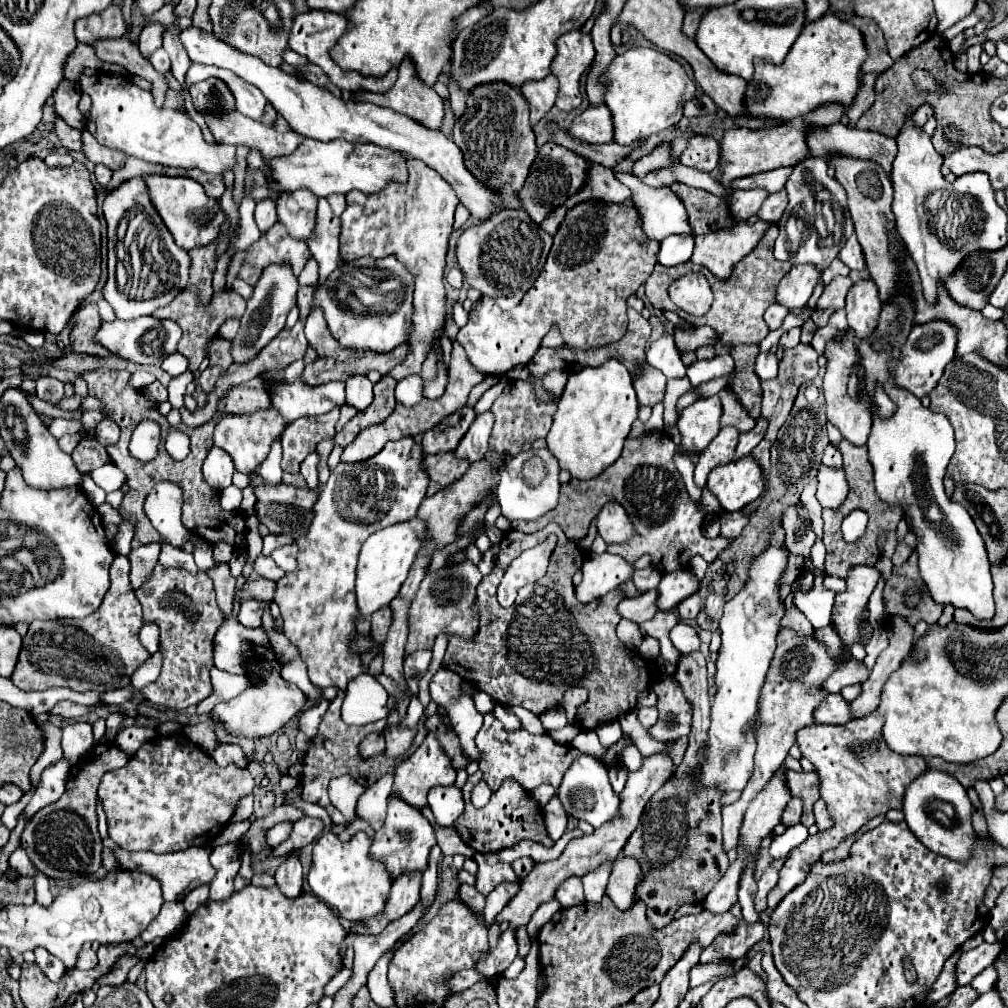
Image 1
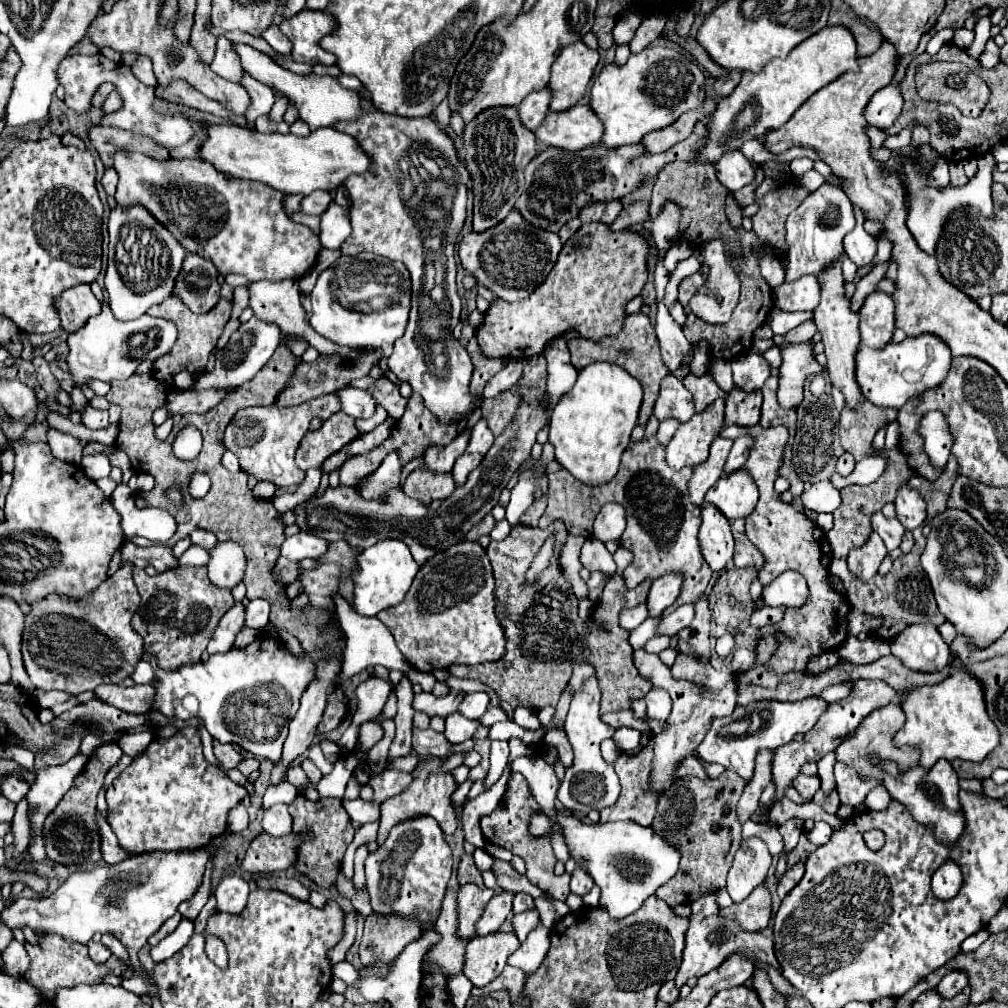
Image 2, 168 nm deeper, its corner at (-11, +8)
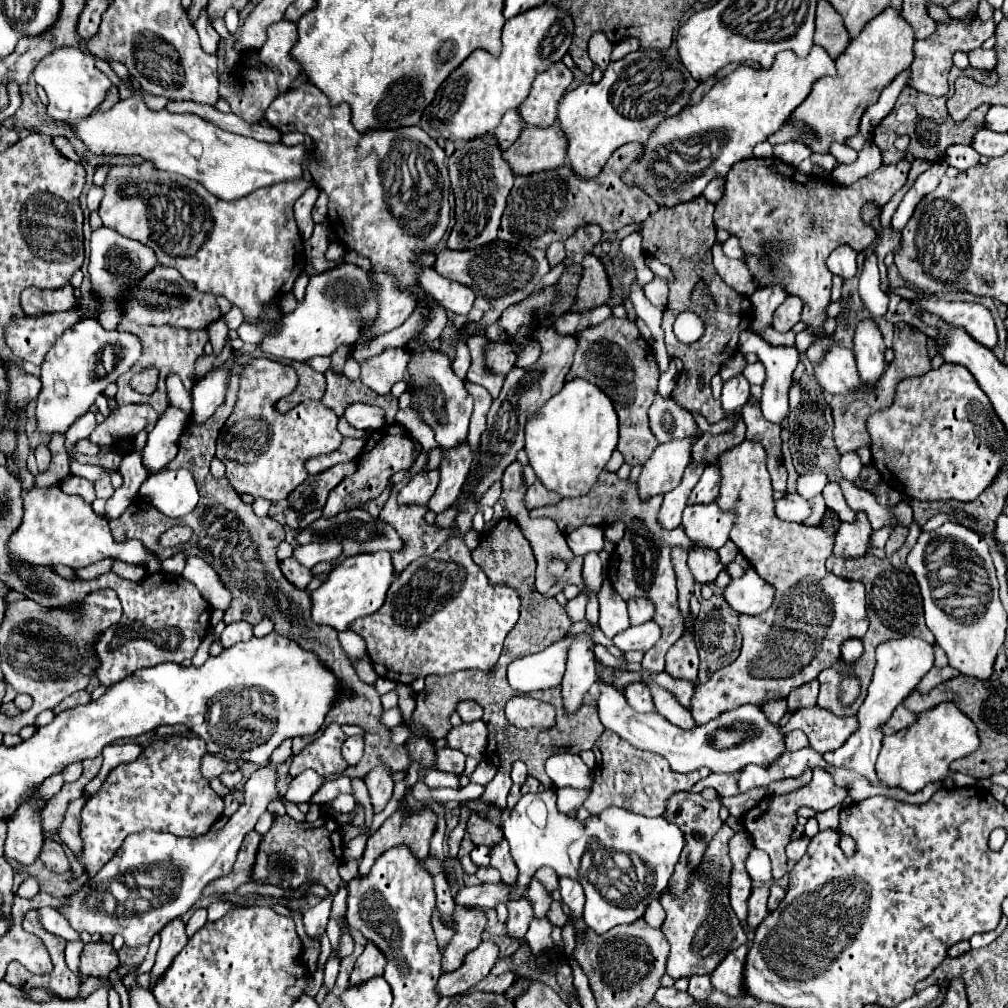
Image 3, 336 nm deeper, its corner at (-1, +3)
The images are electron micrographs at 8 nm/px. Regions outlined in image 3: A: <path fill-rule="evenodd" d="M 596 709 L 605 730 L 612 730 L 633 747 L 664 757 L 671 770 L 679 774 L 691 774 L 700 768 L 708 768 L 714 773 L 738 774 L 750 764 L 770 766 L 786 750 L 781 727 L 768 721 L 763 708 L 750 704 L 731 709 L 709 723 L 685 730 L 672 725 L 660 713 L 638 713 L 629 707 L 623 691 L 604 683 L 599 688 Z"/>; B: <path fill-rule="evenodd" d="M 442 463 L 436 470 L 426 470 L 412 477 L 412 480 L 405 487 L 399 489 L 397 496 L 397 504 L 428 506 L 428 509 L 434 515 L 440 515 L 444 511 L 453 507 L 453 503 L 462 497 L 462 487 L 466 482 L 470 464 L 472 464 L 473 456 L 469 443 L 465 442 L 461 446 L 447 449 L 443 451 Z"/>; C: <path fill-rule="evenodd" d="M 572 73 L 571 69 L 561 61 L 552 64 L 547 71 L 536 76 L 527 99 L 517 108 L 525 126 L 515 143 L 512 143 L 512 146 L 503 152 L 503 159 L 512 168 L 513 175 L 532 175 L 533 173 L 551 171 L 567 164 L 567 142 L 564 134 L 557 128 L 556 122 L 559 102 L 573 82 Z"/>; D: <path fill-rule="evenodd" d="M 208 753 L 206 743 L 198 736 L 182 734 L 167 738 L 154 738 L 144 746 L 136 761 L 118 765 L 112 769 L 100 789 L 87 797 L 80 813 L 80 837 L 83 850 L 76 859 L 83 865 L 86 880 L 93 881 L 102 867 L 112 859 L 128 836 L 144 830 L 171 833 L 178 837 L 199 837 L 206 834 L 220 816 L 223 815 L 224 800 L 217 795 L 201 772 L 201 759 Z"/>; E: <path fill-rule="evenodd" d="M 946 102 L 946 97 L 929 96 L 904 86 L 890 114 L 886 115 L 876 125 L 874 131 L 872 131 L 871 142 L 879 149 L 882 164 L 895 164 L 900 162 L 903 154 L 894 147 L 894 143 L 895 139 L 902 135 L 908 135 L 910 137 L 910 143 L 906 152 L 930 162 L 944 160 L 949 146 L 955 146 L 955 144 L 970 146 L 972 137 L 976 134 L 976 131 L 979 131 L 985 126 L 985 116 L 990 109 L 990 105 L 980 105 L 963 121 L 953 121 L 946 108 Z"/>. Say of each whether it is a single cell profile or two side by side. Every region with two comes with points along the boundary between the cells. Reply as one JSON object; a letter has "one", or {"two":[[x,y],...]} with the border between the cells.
{"A":"one","B":{"two":[[437,468],[439,478],[427,505]]},"C":{"two":[[555,125],[544,127],[525,126]]},"D":"one","E":"one"}

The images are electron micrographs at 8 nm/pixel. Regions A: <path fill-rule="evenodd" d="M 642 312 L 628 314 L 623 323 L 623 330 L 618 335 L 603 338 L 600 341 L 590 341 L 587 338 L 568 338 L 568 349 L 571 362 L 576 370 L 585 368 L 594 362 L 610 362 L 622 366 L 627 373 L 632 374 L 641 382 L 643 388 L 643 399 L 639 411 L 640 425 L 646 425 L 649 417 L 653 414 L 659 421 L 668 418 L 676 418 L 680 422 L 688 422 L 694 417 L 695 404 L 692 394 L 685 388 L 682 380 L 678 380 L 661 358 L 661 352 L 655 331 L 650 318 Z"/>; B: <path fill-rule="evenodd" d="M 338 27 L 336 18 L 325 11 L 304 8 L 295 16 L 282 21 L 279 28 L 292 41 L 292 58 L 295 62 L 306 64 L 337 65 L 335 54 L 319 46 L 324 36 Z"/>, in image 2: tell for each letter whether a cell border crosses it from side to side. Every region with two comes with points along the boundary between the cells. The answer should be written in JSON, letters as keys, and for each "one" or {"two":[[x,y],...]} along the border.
{"A":{"two":[[669,373],[660,381],[659,390],[652,407],[653,413]]},"B":"one"}

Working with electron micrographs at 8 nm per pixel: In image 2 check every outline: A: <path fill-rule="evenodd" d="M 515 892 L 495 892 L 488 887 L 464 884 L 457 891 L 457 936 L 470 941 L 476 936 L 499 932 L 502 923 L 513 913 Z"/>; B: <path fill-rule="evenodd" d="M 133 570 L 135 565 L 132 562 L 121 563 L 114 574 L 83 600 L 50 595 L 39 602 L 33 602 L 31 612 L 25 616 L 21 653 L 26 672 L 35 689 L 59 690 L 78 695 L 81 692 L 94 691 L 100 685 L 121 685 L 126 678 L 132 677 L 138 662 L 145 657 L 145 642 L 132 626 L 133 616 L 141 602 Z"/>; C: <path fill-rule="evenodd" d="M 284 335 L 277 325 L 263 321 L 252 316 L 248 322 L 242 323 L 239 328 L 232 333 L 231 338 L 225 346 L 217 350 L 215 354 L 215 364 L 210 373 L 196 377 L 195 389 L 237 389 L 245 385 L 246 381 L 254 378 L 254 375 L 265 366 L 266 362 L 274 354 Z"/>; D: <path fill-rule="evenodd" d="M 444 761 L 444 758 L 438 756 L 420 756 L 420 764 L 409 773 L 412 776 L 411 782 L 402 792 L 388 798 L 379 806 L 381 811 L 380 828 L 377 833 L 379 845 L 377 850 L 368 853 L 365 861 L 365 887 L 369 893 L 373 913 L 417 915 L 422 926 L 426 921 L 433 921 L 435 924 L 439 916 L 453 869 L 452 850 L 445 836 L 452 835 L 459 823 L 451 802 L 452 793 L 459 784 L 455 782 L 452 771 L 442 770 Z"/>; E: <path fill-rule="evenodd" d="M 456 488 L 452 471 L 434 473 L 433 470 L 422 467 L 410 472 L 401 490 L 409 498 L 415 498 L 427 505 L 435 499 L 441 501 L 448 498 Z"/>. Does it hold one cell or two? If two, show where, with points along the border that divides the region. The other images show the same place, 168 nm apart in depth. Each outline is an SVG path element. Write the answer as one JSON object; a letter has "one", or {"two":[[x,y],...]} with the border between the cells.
{"A":{"two":[[495,892],[485,905],[483,913],[475,925],[474,933],[476,935]]},"B":"one","C":"one","D":{"two":[[445,835],[431,816],[421,814],[400,820],[379,844]]},"E":"one"}

